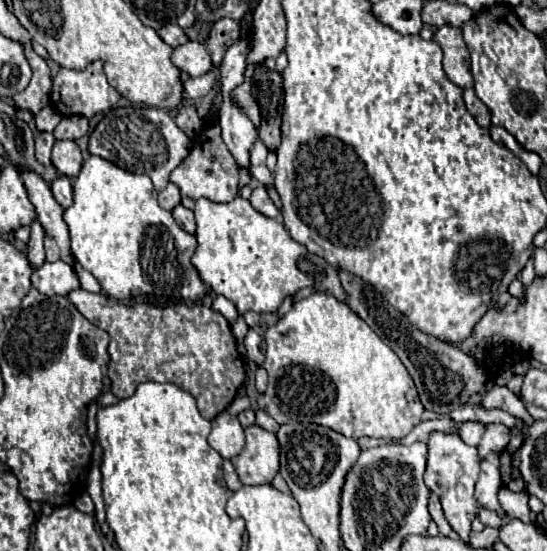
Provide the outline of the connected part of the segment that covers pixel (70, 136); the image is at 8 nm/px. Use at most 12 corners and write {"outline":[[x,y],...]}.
{"outline":[[64,116],[56,140],[76,140],[88,132],[84,116]]}

